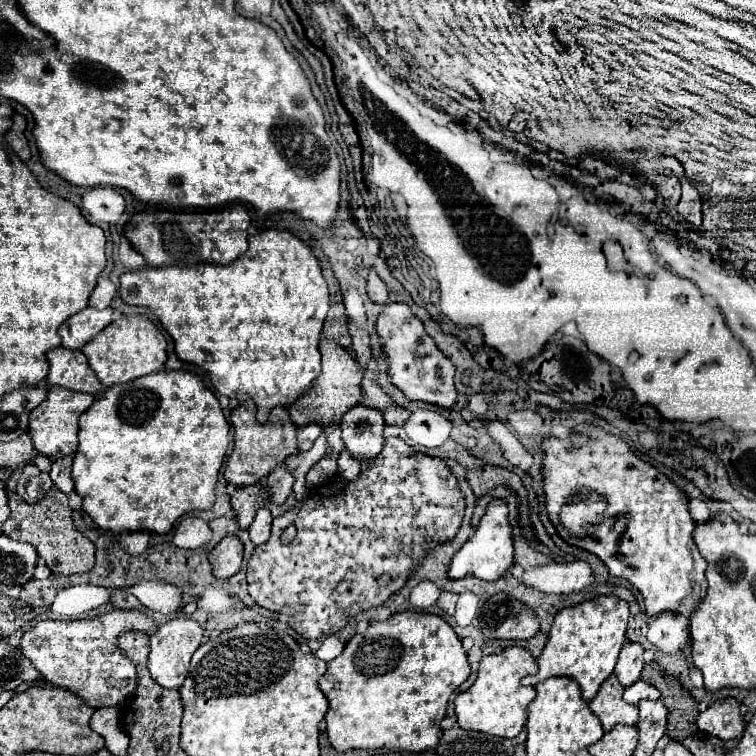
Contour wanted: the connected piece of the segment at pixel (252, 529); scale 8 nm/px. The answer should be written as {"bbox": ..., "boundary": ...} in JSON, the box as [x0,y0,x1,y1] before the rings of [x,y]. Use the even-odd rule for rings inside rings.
{"bbox":[249,506,271,544],"boundary":[[[263,506],[261,510],[257,510],[251,526],[249,526],[249,536],[253,540],[253,544],[263,544],[265,540],[269,540],[271,534],[271,512],[267,506]]]}

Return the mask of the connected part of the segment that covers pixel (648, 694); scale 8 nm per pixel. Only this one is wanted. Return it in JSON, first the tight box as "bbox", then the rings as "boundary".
{"bbox":[623,680,661,704],"boundary":[[[643,680],[627,686],[623,692],[623,700],[629,704],[637,704],[639,700],[659,700],[659,696],[661,696],[659,690],[653,684],[643,682]]]}

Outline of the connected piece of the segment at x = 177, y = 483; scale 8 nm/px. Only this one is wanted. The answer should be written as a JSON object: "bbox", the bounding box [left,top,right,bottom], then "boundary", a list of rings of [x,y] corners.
{"bbox":[73,370,229,534],"boundary":[[[161,370],[157,374],[141,376],[137,380],[131,380],[127,384],[117,384],[105,392],[105,396],[97,398],[93,406],[81,414],[79,420],[79,448],[75,454],[73,462],[73,480],[75,480],[75,492],[83,498],[83,510],[91,516],[97,528],[101,530],[111,530],[111,532],[157,532],[157,534],[167,534],[177,518],[191,510],[209,510],[215,502],[215,484],[217,476],[227,452],[227,440],[229,436],[229,424],[223,416],[221,404],[215,398],[215,394],[203,384],[203,380],[197,374],[185,372],[185,370]]]}

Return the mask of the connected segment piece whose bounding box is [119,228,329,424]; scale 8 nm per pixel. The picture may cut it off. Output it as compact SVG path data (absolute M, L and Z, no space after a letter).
M275 228L259 231L259 234L249 236L249 248L243 256L239 256L235 262L231 264L197 264L197 266L187 266L187 268L179 268L179 266L165 266L165 268L141 268L141 270L133 270L133 272L125 272L121 274L121 288L119 288L121 300L125 304L133 304L133 306L145 306L149 308L159 322L163 324L163 328L171 334L173 342L175 342L175 352L183 362L195 364L199 366L203 372L209 372L209 378L215 386L215 390L227 398L235 398L239 402L243 400L253 400L257 404L257 420L261 424L267 422L267 416L271 412L271 408L275 406L289 406L293 400L297 400L309 386L311 382L319 376L321 372L321 354L319 354L319 340L321 340L321 328L329 310L329 292L327 292L327 284L325 278L321 276L321 266L319 260L315 258L315 254L311 252L311 248L299 240L297 236L293 236L291 232L279 230Z

